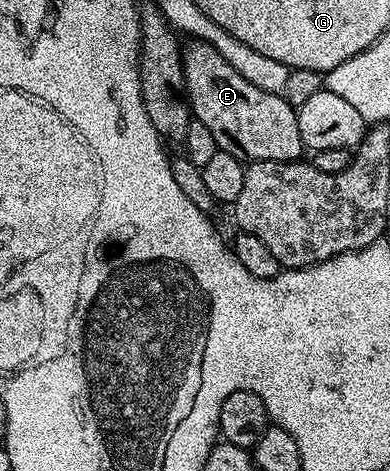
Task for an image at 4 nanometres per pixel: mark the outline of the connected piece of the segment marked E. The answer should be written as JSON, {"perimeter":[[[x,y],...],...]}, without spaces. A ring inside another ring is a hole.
{"perimeter":[[[197,40],[189,41],[188,44],[185,45],[181,57],[183,73],[186,74],[185,95],[188,97],[193,119],[206,126],[214,137],[217,149],[249,163],[260,160],[291,164],[299,161],[303,157],[300,155],[305,155],[306,149],[302,142],[302,134],[298,134],[296,108],[291,102],[281,93],[261,90],[243,78],[212,44]]]}

